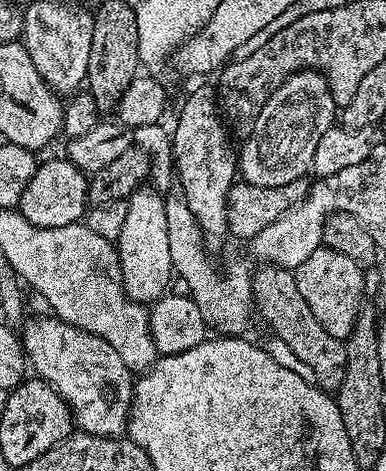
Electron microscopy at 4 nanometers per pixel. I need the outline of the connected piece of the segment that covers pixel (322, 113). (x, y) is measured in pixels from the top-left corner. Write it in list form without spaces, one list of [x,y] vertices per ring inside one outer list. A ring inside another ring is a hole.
[[[301,70],[298,74],[288,76],[288,80],[280,83],[270,99],[262,105],[261,112],[252,122],[254,131],[247,136],[246,143],[240,146],[241,181],[257,186],[279,186],[307,177],[311,173],[312,156],[316,156],[316,144],[320,144],[320,136],[324,136],[324,132],[328,132],[335,122],[336,107],[324,75],[316,70]]]

